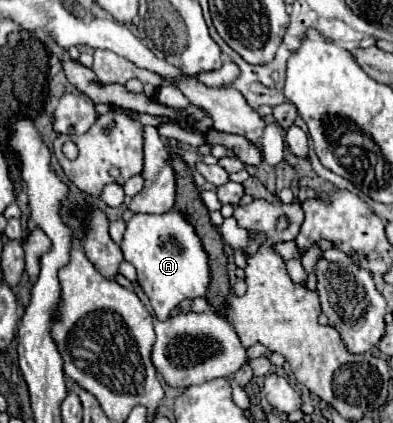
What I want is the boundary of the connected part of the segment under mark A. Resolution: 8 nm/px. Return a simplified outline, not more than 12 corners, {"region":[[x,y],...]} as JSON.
{"region":[[176,210],[134,214],[120,248],[158,320],[206,294],[208,256]]}

